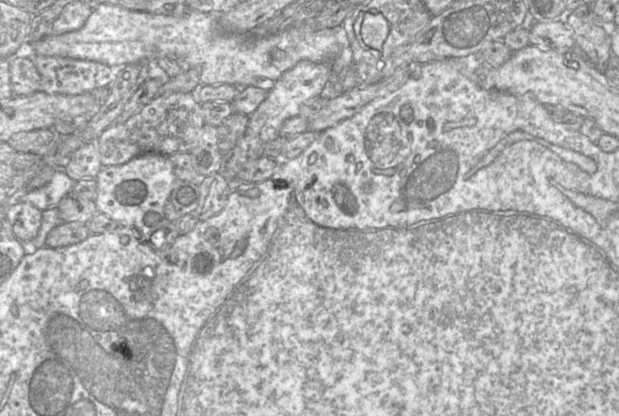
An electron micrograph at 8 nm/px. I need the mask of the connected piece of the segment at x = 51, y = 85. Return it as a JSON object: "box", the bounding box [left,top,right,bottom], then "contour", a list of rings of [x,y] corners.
{"box":[29,52,126,95],"contour":[[[34,52],[29,57],[41,77],[40,91],[48,94],[78,95],[108,87],[120,68],[126,66],[108,66],[96,61],[44,56]]]}

